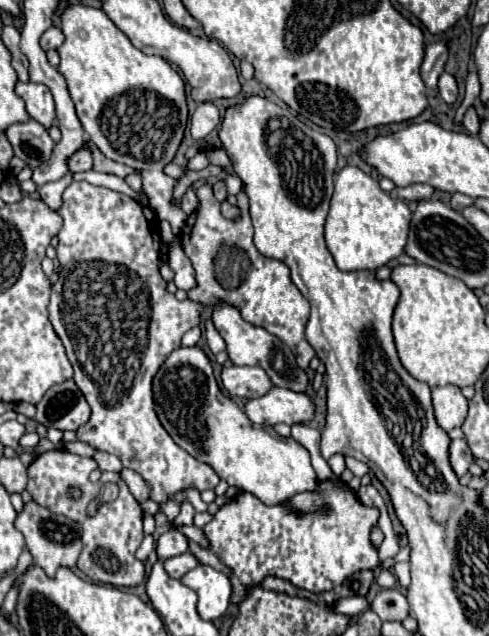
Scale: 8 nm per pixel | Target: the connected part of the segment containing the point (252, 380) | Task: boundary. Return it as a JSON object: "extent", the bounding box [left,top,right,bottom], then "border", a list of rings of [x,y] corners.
{"extent":[221,366,273,400],"border":[[[257,366],[223,368],[221,384],[231,396],[239,396],[239,398],[245,398],[245,400],[263,396],[273,388],[269,376]]]}

